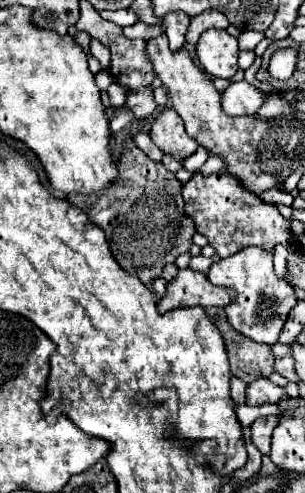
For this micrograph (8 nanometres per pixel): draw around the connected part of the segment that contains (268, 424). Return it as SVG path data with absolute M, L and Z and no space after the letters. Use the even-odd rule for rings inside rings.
M261 417L251 425L251 441L261 451L261 455L271 453L271 435L279 425L277 421L277 417Z

